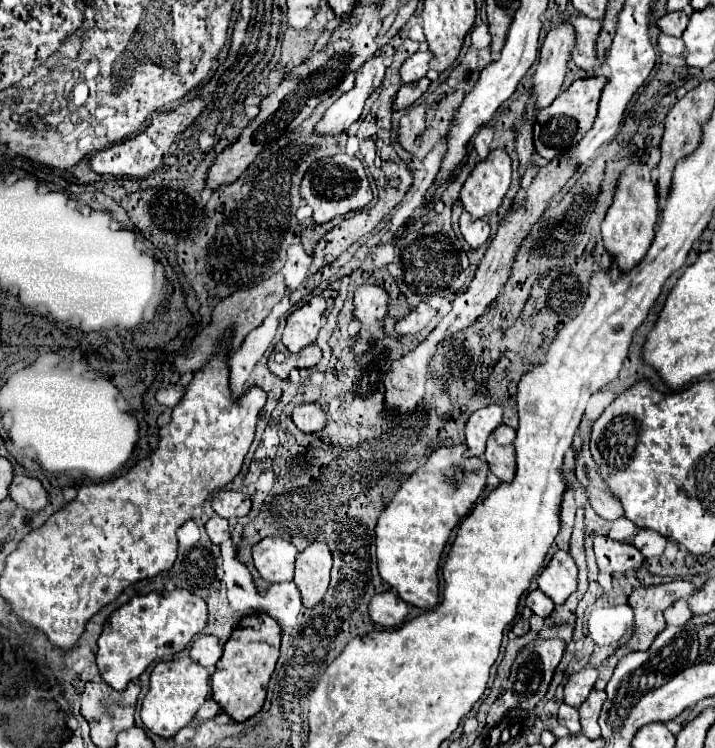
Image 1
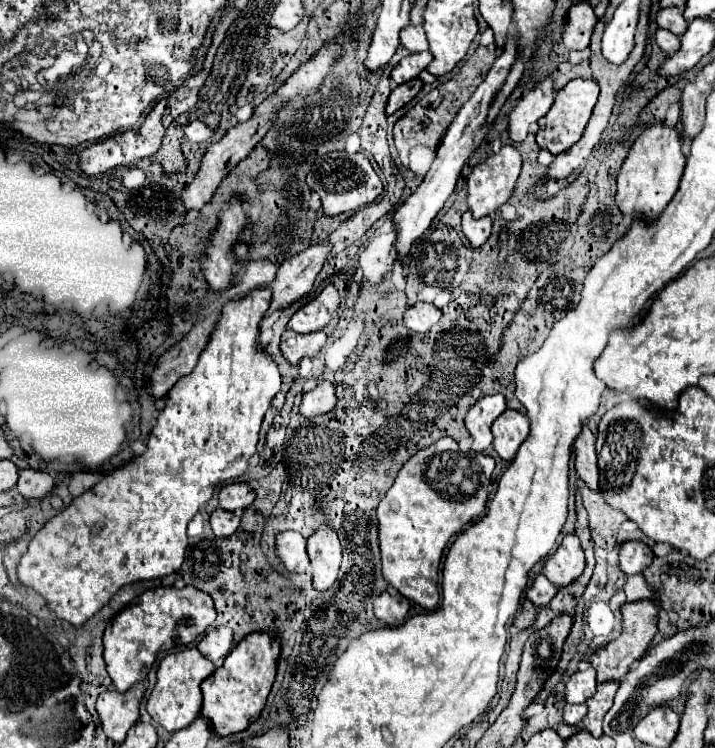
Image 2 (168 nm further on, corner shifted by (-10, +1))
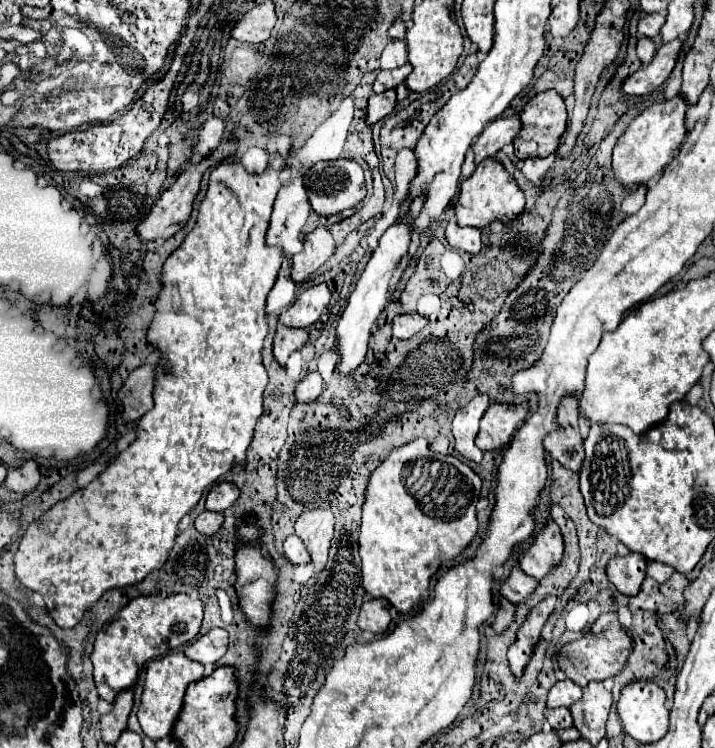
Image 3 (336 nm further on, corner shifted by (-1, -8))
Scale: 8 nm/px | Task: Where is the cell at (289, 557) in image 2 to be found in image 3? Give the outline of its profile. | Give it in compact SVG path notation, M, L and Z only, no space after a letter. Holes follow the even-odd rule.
M295 534L285 540L285 544L283 544L283 554L285 554L285 558L287 558L291 564L295 564L295 566L309 562L309 554L307 554L303 542L301 542Z

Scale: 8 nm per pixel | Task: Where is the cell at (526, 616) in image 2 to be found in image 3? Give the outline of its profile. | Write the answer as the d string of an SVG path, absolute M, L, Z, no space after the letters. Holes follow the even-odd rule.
M501 598L501 600L499 600L499 610L497 610L495 620L493 620L493 624L491 624L493 632L495 632L495 634L503 634L503 632L511 626L513 620L515 620L515 606L509 604L505 598Z

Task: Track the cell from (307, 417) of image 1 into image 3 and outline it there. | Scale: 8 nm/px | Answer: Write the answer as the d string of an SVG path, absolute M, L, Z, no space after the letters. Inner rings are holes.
M311 372L305 376L303 382L297 384L295 388L295 398L299 404L313 404L323 392L323 378L319 372Z

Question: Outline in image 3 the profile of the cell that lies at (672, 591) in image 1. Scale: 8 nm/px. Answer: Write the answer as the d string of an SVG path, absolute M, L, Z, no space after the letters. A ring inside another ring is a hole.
M605 612L597 618L597 622L591 626L585 638L569 642L559 650L559 668L579 686L587 686L593 680L603 682L605 678L617 676L623 670L633 652L633 646L635 642L621 626L617 612Z

